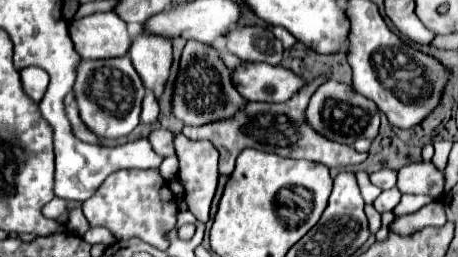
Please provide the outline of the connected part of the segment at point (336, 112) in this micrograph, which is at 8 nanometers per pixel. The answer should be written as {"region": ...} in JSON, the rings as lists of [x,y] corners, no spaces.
{"region":[[[337,80],[321,84],[307,106],[307,120],[313,124],[313,128],[317,128],[317,132],[321,132],[321,136],[349,146],[353,146],[357,138],[375,138],[379,132],[379,118],[381,112],[373,100],[361,96],[349,84]]]}

